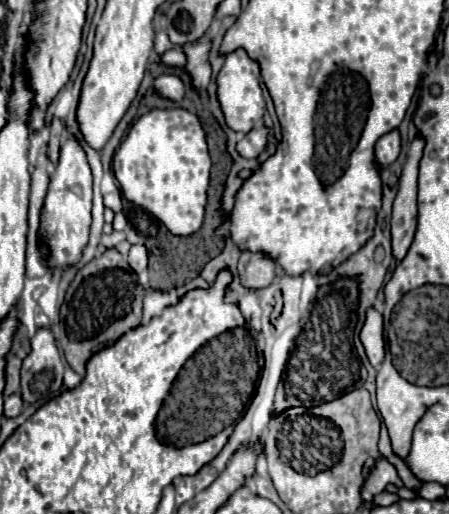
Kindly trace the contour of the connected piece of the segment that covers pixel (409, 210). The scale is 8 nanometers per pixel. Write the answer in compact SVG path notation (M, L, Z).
M415 138L411 142L407 162L403 166L403 176L399 182L399 192L393 202L391 216L391 242L393 242L393 258L403 260L407 254L415 226L417 226L417 166L423 154L423 138Z

